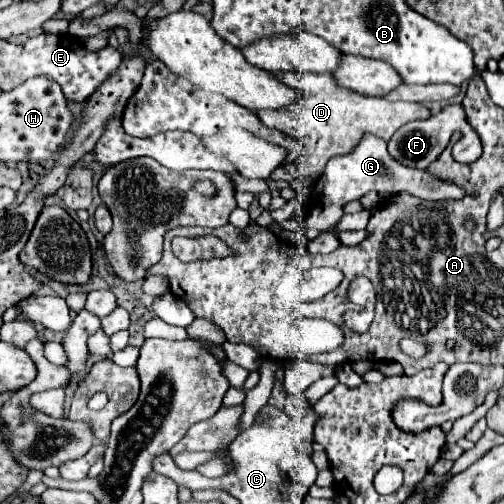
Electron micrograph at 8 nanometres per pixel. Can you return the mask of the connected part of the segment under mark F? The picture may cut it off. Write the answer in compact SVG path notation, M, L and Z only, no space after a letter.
M454 102L454 104L444 106L440 112L432 114L428 120L416 120L416 122L408 122L408 124L400 126L396 130L396 134L392 136L392 140L388 142L388 152L400 164L404 164L408 168L424 170L448 146L450 136L458 130L464 130L466 126L468 126L468 122L466 122L466 116L464 116L464 106L460 102Z

